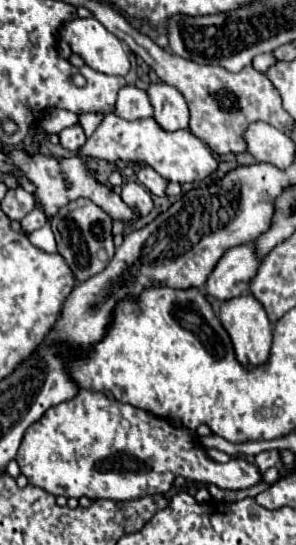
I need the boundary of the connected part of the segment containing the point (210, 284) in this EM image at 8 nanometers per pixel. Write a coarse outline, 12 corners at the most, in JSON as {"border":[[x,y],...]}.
{"border":[[253,244],[227,250],[205,294],[227,302],[247,292],[259,260]]}

